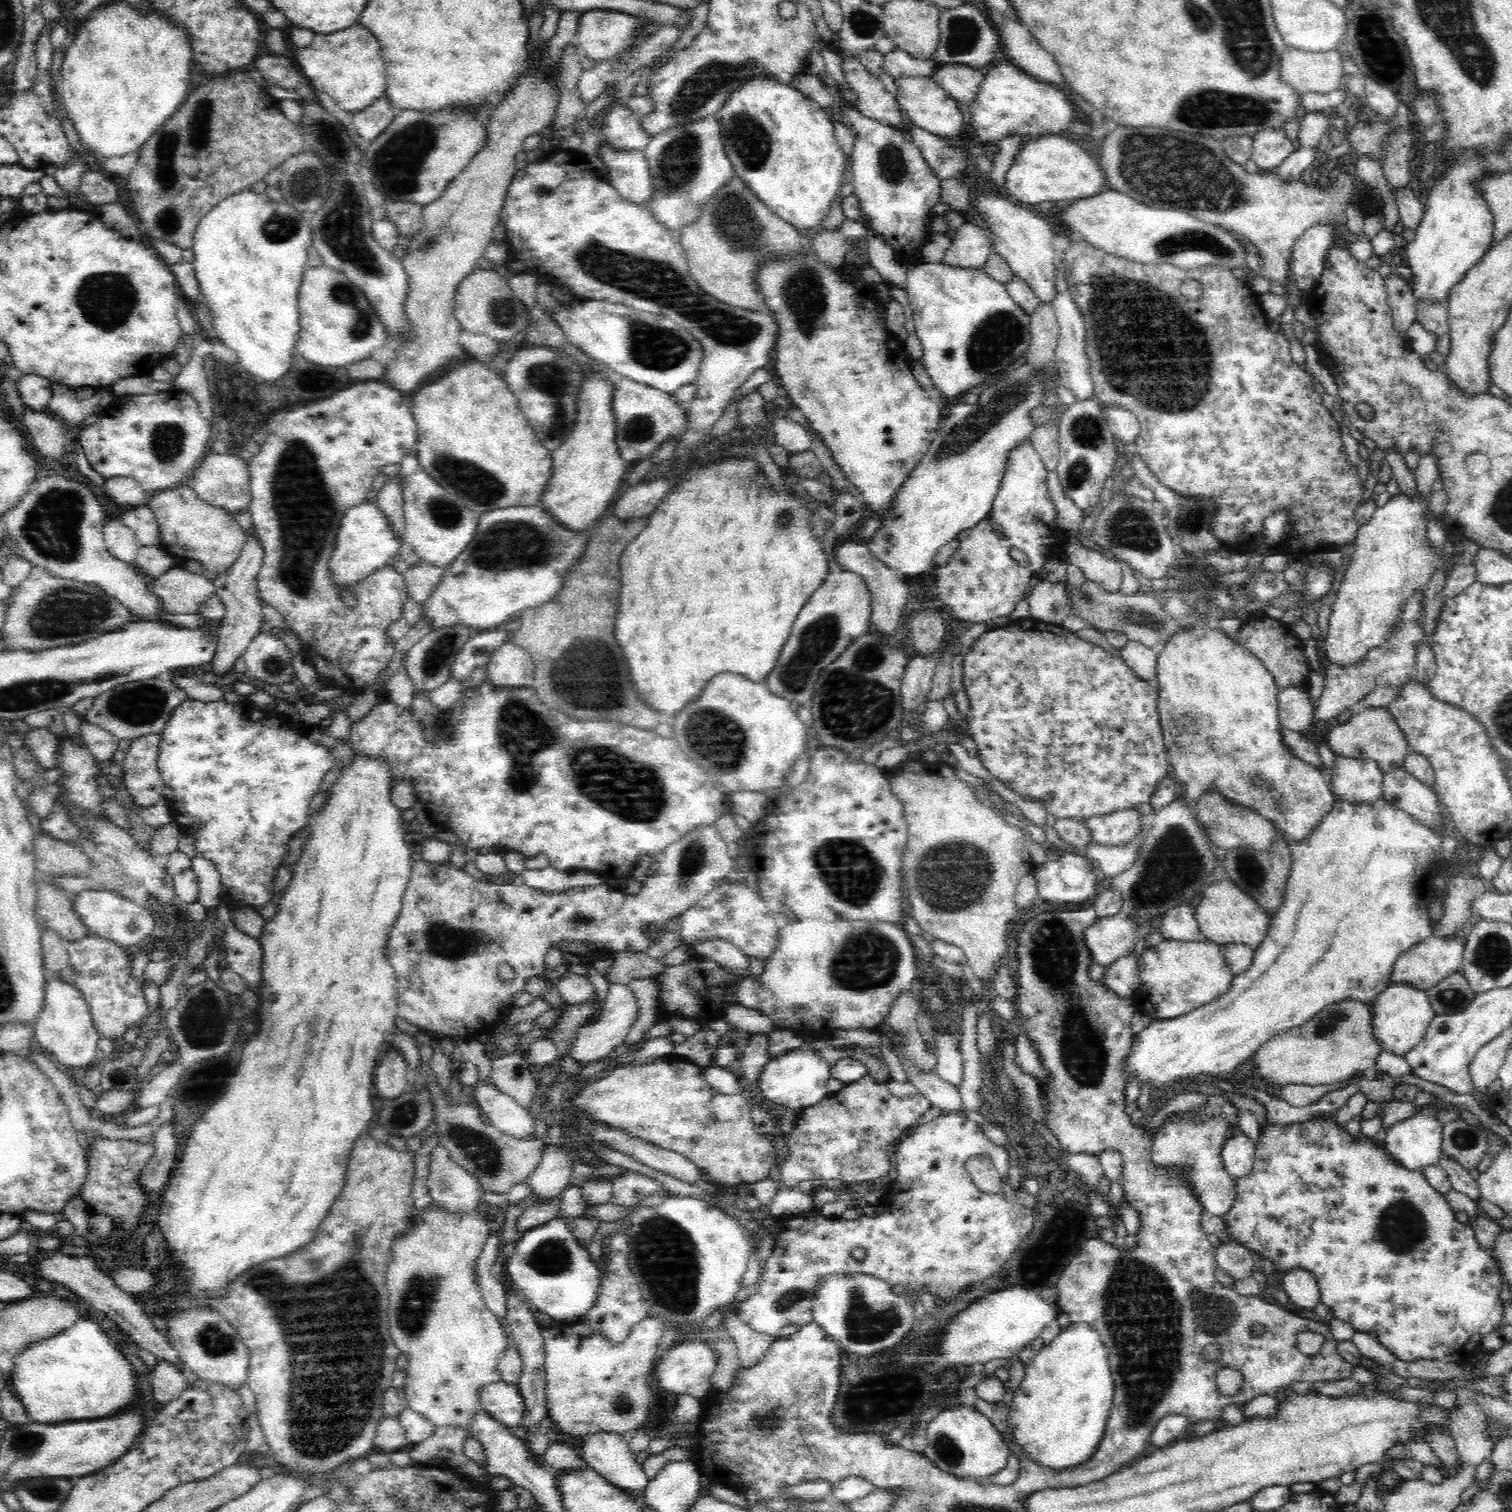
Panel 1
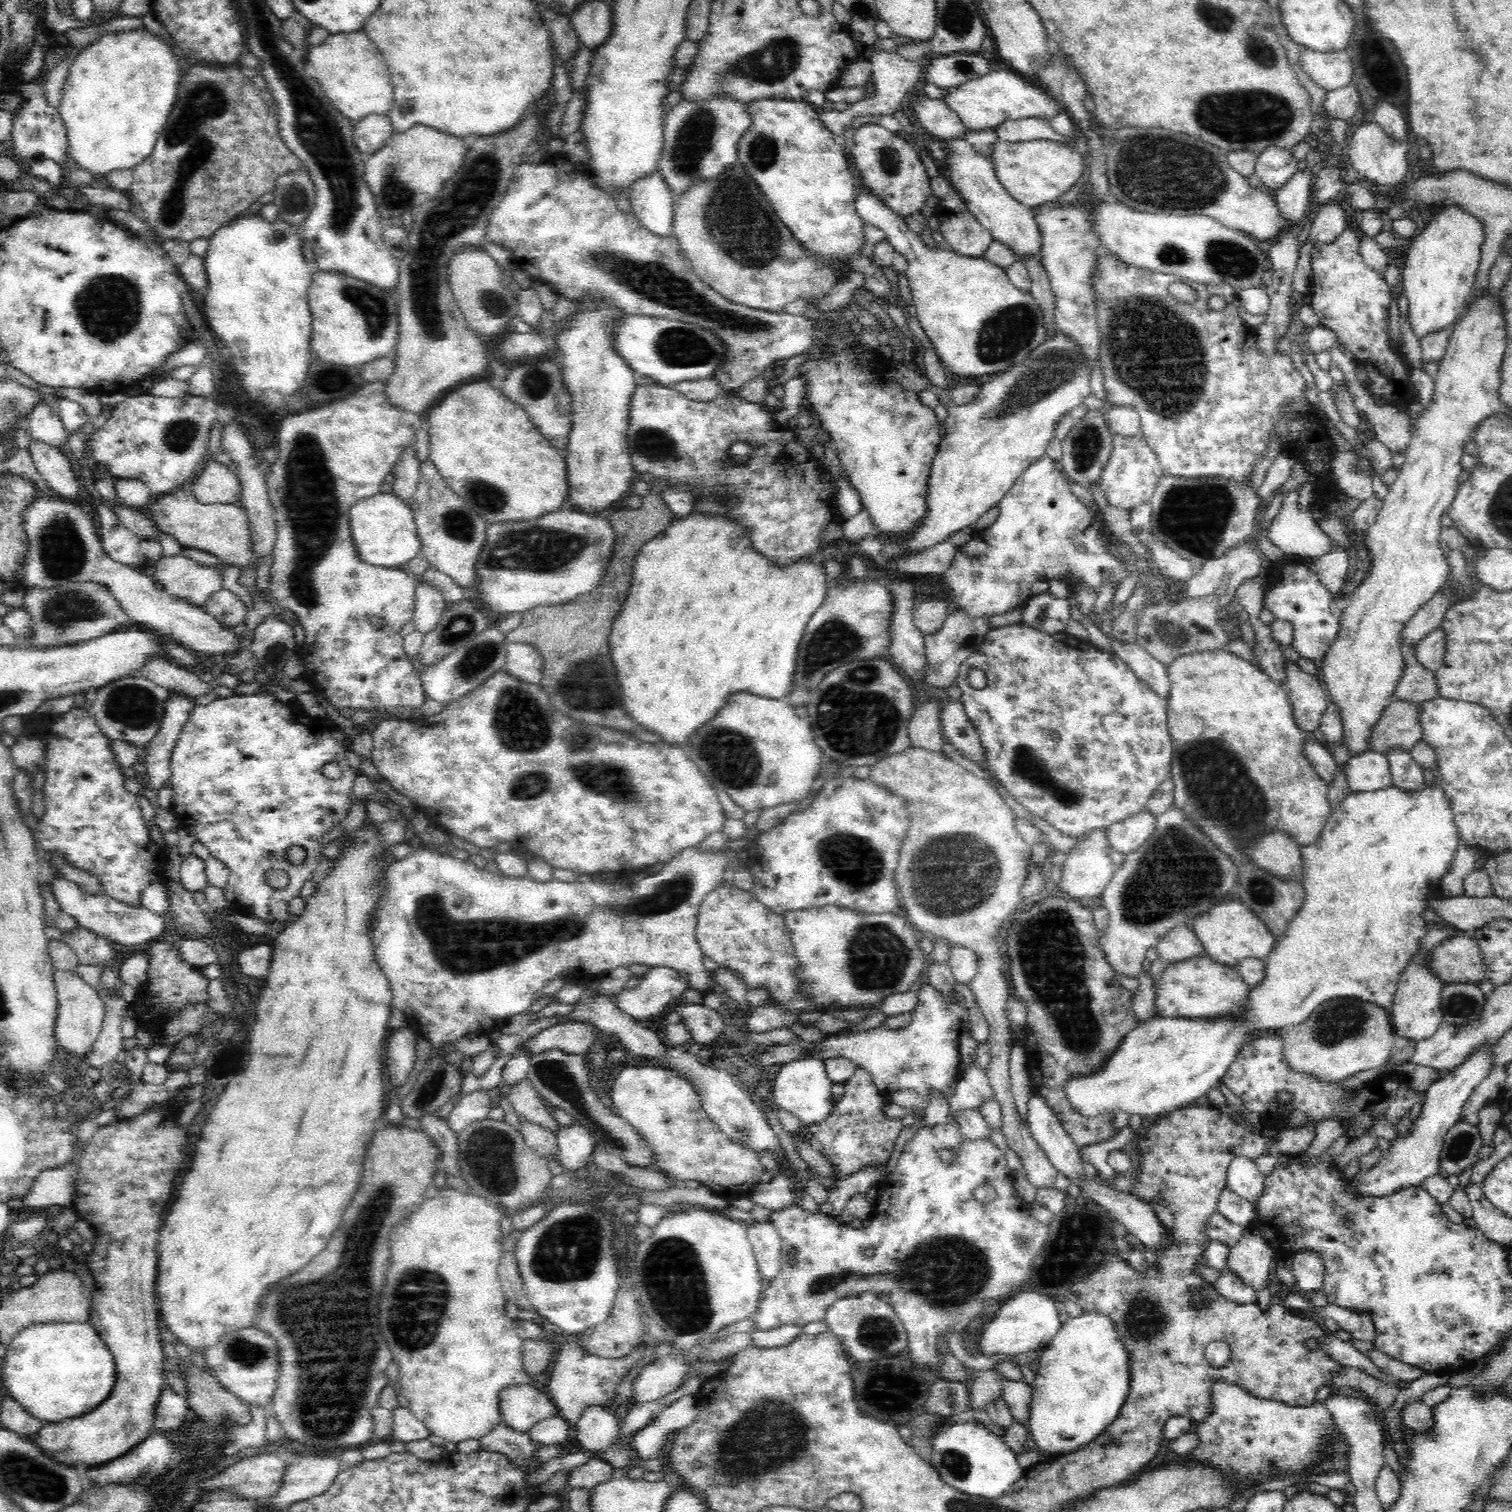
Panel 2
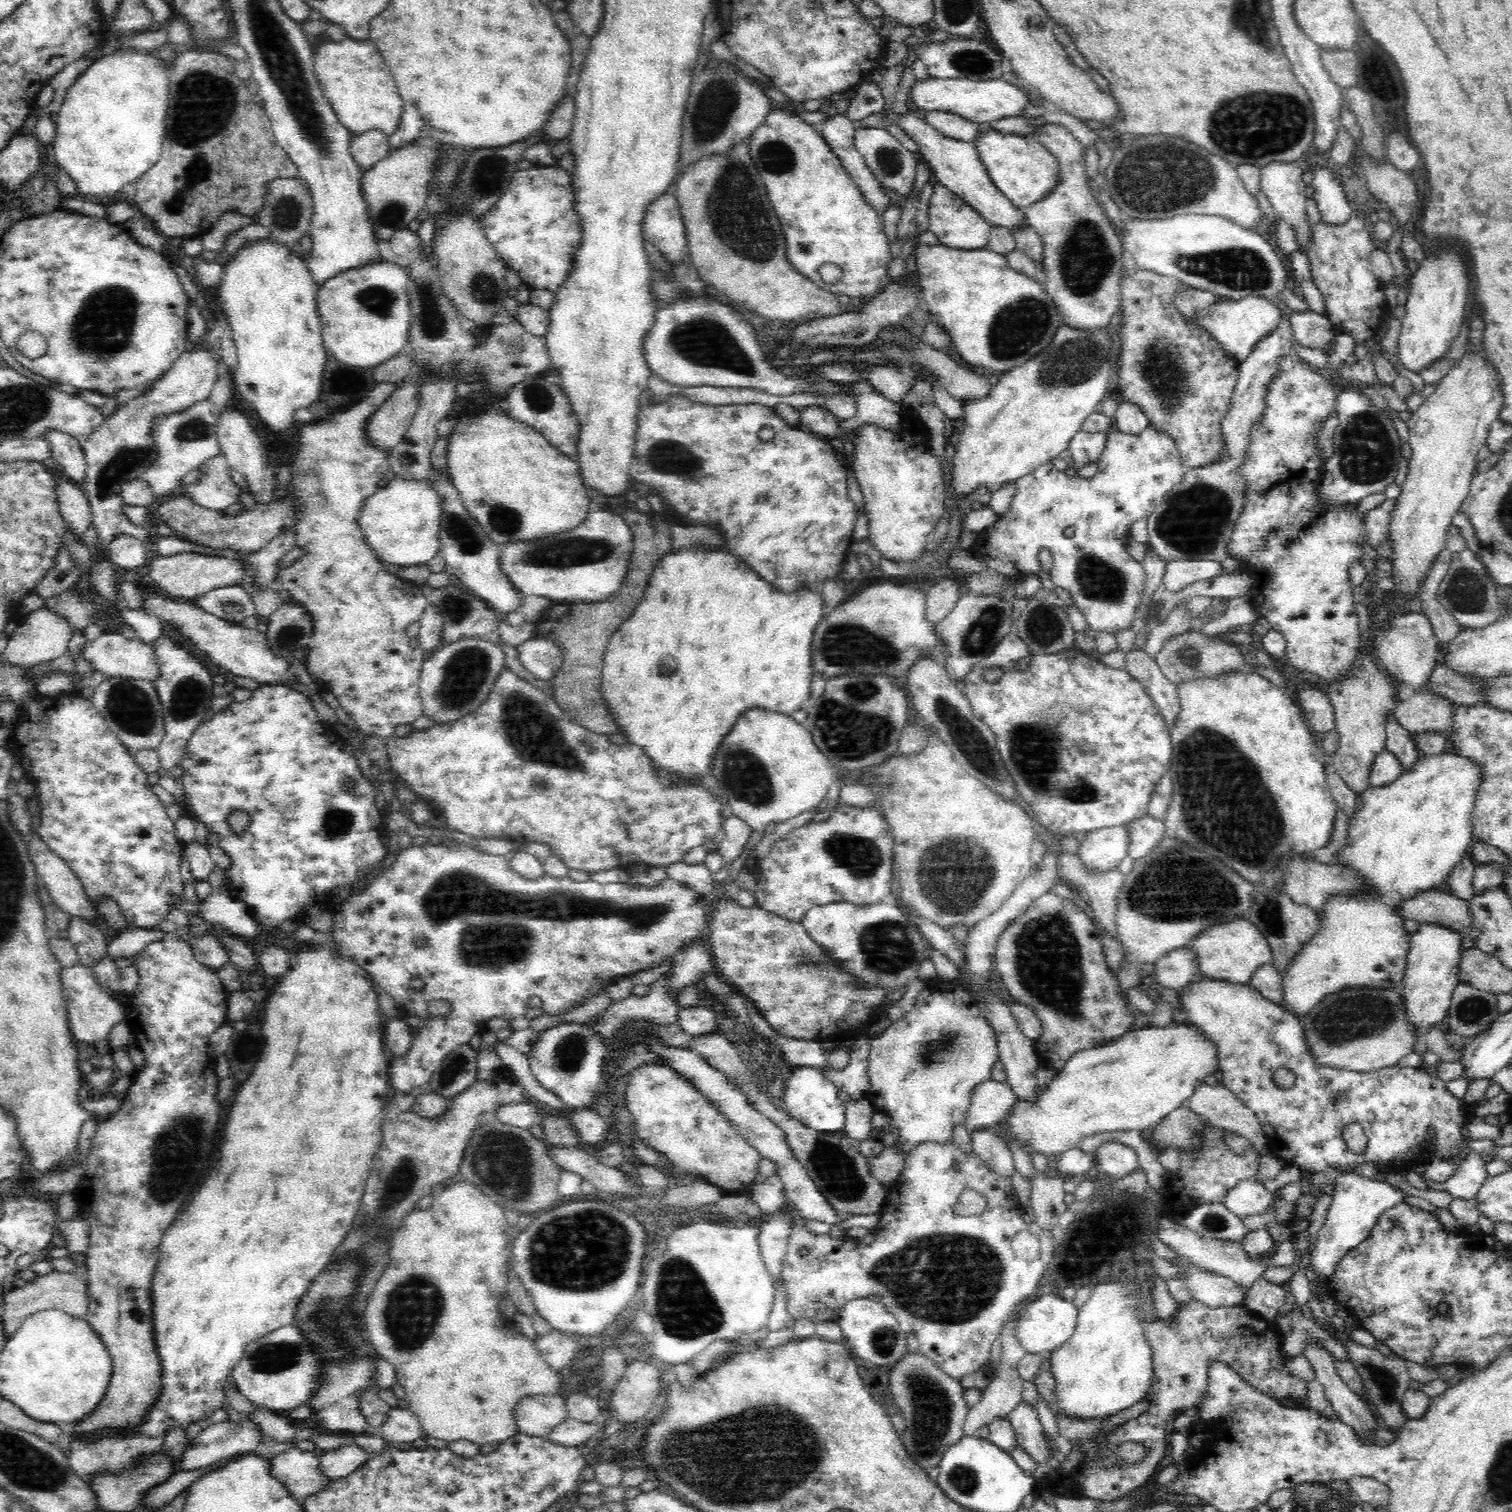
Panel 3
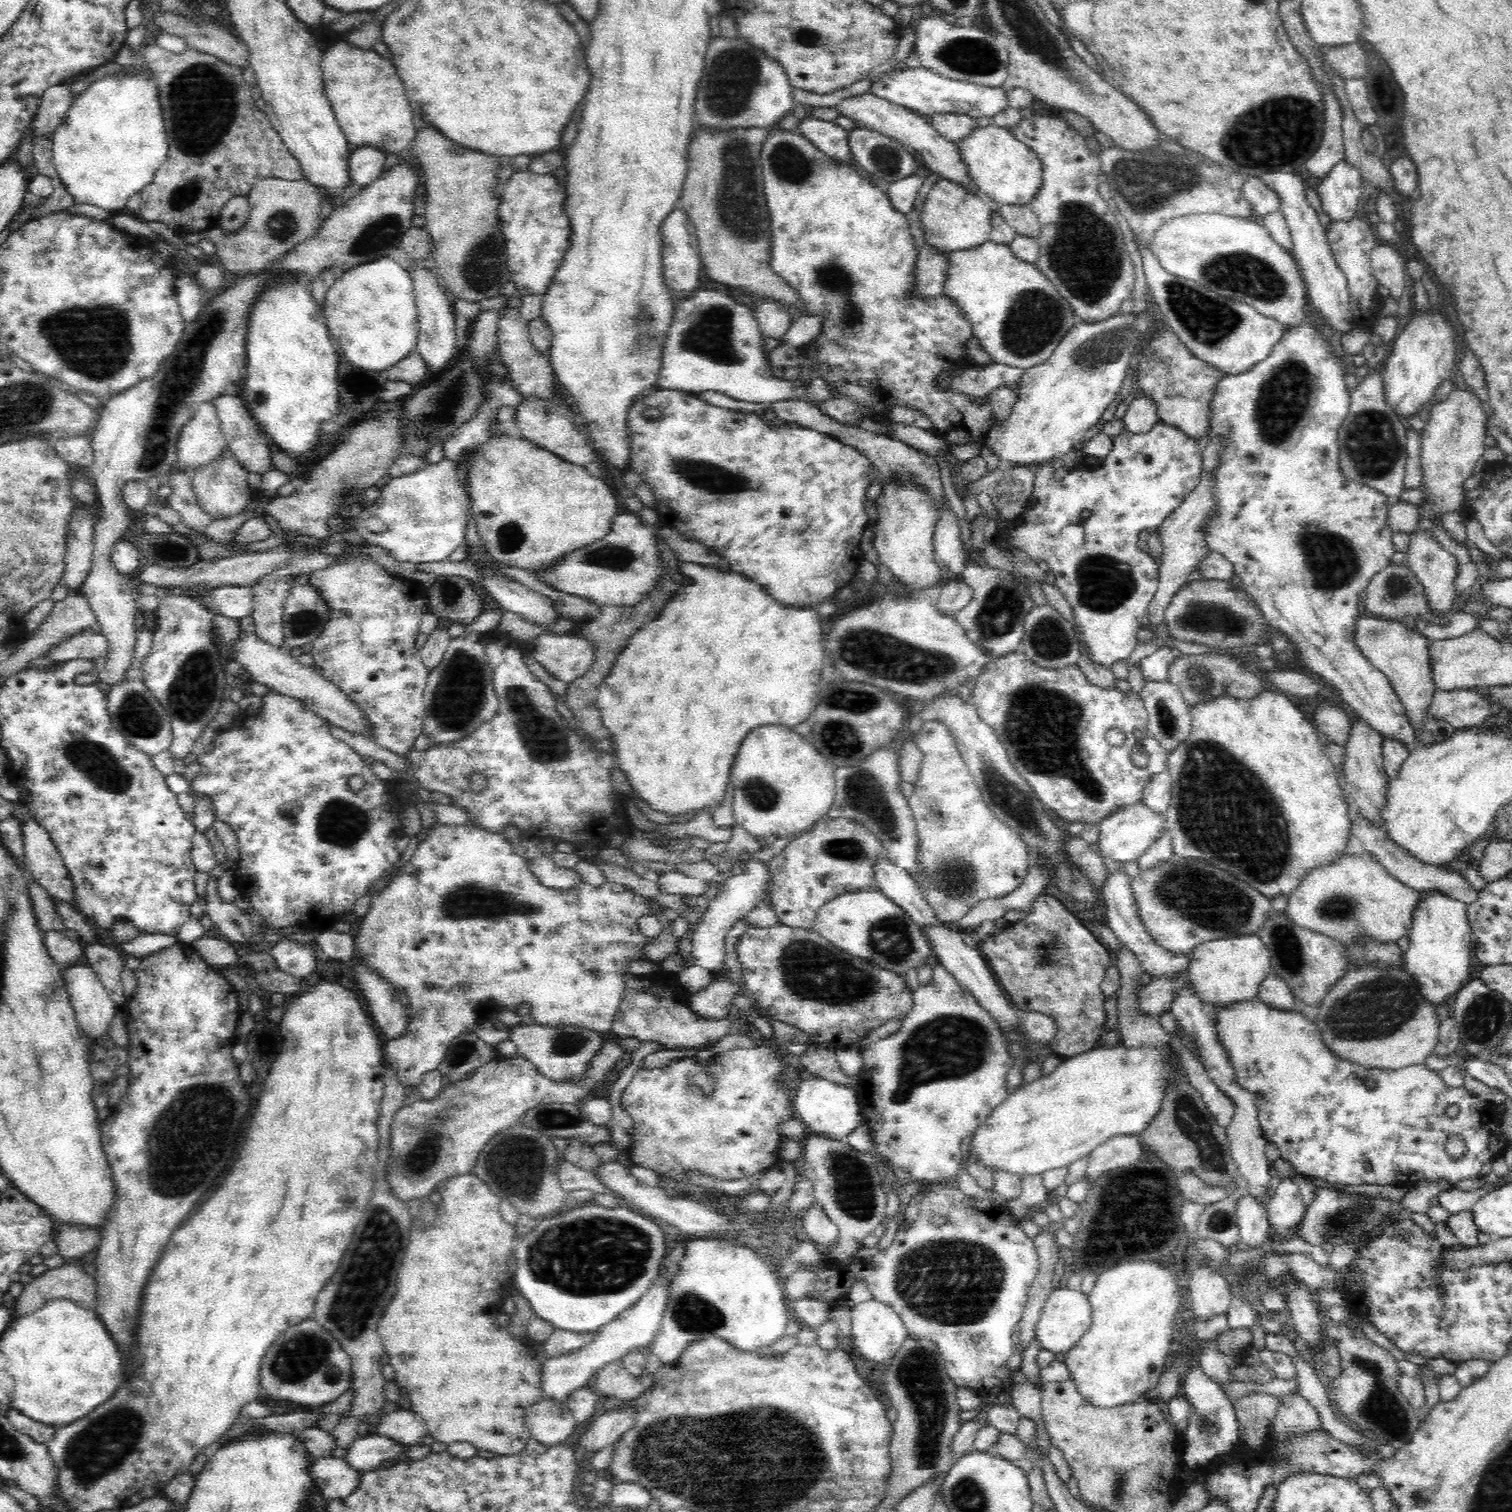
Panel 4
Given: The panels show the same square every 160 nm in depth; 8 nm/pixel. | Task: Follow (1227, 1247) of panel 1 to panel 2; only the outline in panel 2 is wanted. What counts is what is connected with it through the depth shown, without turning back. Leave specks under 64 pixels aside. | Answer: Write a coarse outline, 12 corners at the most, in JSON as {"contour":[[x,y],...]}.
{"contour":[[1248,1226],[1226,1269],[1256,1292],[1269,1284],[1276,1250]]}

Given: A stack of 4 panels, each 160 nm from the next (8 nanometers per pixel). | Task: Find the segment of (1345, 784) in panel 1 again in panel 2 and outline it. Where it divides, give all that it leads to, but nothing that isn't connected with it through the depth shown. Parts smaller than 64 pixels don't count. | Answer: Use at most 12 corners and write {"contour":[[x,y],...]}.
{"contour":[[1368,750],[1346,762],[1352,792],[1392,785],[1387,755]]}

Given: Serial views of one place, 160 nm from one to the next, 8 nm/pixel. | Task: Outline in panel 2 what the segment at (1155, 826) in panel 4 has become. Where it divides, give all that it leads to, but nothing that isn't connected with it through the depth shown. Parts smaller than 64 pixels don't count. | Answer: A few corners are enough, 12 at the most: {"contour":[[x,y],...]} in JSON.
{"contour":[[1106,829],[1067,854],[1056,890],[1074,900],[1103,895],[1118,870]]}

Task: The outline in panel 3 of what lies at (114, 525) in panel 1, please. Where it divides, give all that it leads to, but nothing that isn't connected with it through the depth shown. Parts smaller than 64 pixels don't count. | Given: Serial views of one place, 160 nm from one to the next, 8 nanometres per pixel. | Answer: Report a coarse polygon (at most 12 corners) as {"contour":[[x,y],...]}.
{"contour":[[128,535],[112,540],[108,554],[126,570],[148,563],[143,542]]}

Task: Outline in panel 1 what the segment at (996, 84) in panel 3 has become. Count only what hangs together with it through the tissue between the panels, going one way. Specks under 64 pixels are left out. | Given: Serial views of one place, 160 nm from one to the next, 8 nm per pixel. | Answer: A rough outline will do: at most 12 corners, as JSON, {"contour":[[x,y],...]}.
{"contour":[[1012,64],[984,77],[969,106],[984,143],[1068,130],[1067,89]]}

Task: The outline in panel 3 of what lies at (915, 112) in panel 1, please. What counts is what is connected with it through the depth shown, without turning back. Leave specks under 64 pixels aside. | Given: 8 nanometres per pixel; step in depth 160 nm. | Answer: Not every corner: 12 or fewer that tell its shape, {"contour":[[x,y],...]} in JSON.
{"contour":[[940,110],[921,113],[948,138],[972,142],[977,123]]}

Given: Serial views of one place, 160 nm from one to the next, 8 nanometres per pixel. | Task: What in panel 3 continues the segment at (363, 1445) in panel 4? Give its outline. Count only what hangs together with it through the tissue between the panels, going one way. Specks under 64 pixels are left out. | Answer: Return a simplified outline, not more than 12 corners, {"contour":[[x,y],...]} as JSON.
{"contour":[[355,1443],[320,1452],[322,1473],[333,1481],[374,1455]]}

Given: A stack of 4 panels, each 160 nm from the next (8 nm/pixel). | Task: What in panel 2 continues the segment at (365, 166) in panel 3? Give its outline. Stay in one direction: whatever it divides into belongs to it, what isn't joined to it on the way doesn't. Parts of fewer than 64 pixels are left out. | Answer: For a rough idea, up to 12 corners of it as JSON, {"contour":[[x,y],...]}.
{"contour":[[388,115],[353,122],[354,144],[365,157],[393,135]]}

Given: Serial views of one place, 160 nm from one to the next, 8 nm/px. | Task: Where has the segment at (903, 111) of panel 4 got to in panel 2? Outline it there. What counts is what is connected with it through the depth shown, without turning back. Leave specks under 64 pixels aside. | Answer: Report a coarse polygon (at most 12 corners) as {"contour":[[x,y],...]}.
{"contour":[[964,137],[944,174],[978,222],[1020,257],[1040,257],[1033,209],[1008,195]]}

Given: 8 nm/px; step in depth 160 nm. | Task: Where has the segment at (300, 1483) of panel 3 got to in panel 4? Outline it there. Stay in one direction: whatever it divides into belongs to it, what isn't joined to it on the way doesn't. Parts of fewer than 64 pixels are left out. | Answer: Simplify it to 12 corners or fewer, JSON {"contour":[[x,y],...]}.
{"contour":[[312,1458],[308,1473],[328,1502],[346,1499],[360,1474],[346,1459]]}

